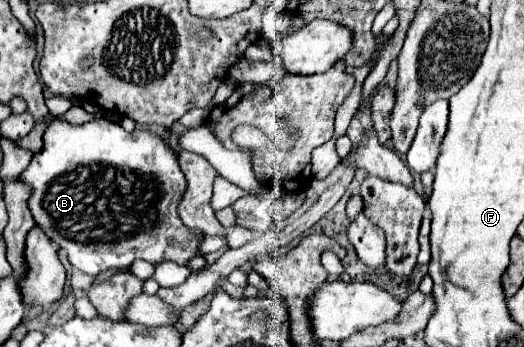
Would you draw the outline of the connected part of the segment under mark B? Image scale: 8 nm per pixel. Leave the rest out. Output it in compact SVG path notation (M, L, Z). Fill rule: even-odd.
M95 118L91 122L85 122L81 126L73 126L65 120L53 120L43 136L45 140L45 148L41 150L41 154L33 156L31 164L27 166L27 170L19 176L19 182L31 186L31 196L29 196L29 208L31 208L31 214L37 222L37 226L43 228L43 232L53 240L57 242L63 250L67 250L67 256L69 256L69 262L73 268L89 274L89 276L97 276L99 272L107 270L107 268L127 268L131 266L133 260L141 258L141 260L147 260L151 264L159 264L163 260L173 260L181 266L187 264L187 260L191 260L193 256L197 256L197 246L203 238L203 234L199 230L189 230L185 228L185 224L181 224L181 218L177 216L177 204L181 202L181 196L185 192L185 176L177 164L177 154L167 146L165 140L161 140L159 136L147 132L147 130L139 130L135 128L133 132L125 132L119 124L115 122L109 122L105 118Z

